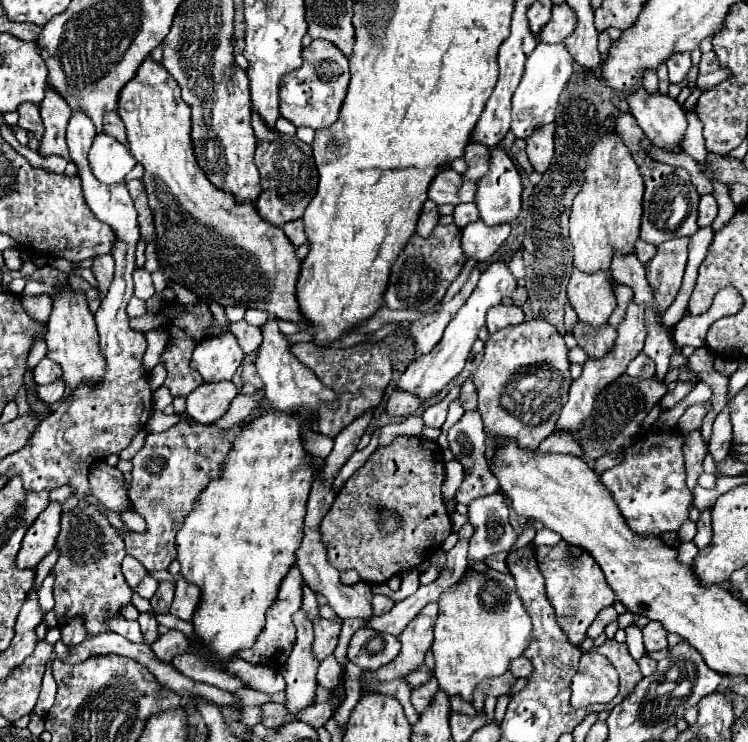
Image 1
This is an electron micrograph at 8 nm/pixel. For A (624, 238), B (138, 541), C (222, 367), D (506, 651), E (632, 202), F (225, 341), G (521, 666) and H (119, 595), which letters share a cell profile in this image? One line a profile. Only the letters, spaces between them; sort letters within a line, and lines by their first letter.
A E
B
C F
D
G
H

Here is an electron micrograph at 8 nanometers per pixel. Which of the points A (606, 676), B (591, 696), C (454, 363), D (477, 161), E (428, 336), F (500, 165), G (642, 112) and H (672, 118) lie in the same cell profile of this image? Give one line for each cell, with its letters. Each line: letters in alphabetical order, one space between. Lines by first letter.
A B
C
D
E
F
G H

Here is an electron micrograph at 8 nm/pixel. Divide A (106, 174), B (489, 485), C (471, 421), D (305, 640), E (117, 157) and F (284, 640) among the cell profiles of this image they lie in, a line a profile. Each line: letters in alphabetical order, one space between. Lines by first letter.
A E
B C
D
F

